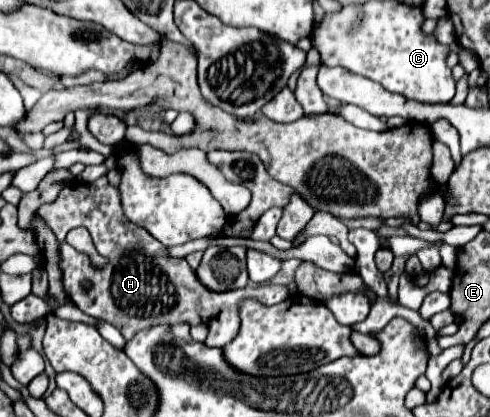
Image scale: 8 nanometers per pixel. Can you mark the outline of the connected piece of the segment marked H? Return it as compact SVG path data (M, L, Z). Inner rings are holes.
M100 177L94 183L68 185L68 189L62 189L54 203L42 205L38 215L46 219L62 243L60 268L64 291L68 297L86 315L100 317L118 327L126 341L130 341L138 331L150 329L154 325L172 327L178 323L188 323L190 327L208 327L208 337L204 341L208 347L224 347L238 335L238 293L234 293L234 289L212 291L204 287L186 259L166 255L166 247L160 241L130 221L124 221L120 209L120 193L116 193L116 187L112 187L106 177ZM74 227L86 227L92 235L96 251L110 259L104 269L92 269L88 255L78 253L64 241L66 233ZM82 281L90 281L92 287L84 289Z

